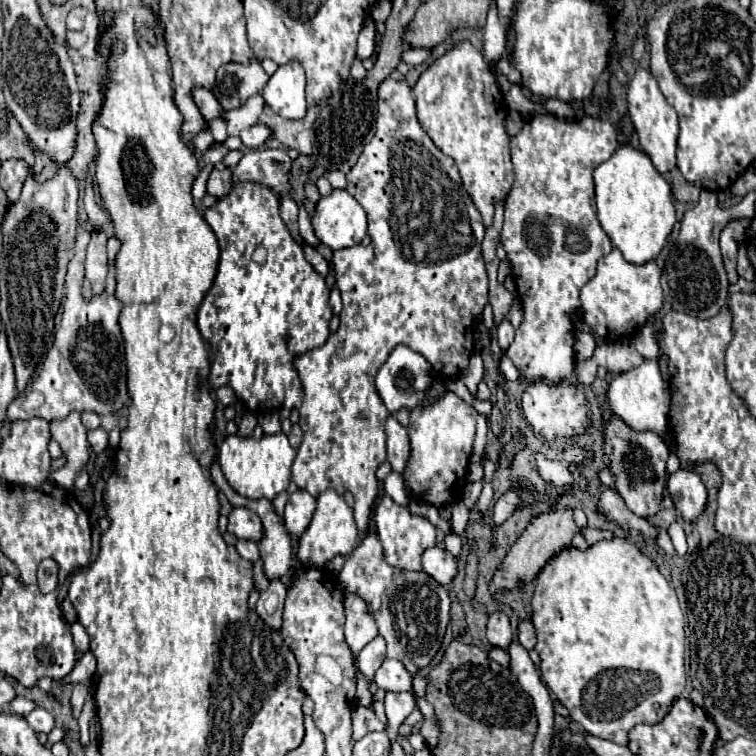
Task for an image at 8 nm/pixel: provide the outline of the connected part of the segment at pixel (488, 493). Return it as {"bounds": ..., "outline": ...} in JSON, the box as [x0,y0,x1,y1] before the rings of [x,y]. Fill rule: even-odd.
{"bounds":[477,484,494,518],"outline":[[[487,484],[483,485],[483,489],[477,501],[477,505],[479,511],[485,518],[490,516],[489,508],[493,503],[493,495],[494,493],[492,487],[488,487]]]}

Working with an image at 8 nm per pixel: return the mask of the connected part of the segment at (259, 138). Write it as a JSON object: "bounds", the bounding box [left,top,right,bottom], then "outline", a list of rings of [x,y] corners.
{"bounds":[239,124,271,148],"outline":[[[255,124],[255,126],[249,126],[245,130],[239,132],[239,138],[241,142],[247,146],[247,148],[259,148],[263,146],[263,142],[271,136],[271,130],[263,124]]]}

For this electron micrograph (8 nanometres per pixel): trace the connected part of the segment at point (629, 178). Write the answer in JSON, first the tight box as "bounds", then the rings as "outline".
{"bounds":[593,146,677,266],"outline":[[[621,146],[607,162],[595,168],[593,178],[597,216],[613,246],[621,250],[627,262],[637,266],[655,260],[661,254],[677,218],[671,188],[655,170],[649,156],[633,146]]]}

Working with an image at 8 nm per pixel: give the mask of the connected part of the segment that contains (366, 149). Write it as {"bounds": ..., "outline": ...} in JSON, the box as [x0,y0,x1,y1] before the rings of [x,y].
{"bounds":[291,78,487,534],"outline":[[[385,78],[381,82],[375,126],[375,136],[363,146],[357,164],[349,170],[345,188],[367,212],[371,242],[333,254],[337,286],[343,300],[339,328],[323,346],[295,360],[305,388],[305,400],[299,408],[303,442],[291,466],[293,482],[311,496],[319,496],[327,488],[337,488],[337,494],[345,490],[353,492],[359,534],[369,528],[373,504],[379,498],[379,480],[375,472],[387,460],[385,420],[389,412],[375,390],[379,366],[383,366],[387,354],[391,354],[395,346],[407,344],[433,364],[437,376],[457,376],[469,364],[473,352],[473,322],[487,304],[487,272],[481,256],[481,214],[465,192],[455,162],[445,156],[421,128],[415,116],[415,100],[405,78]]]}

